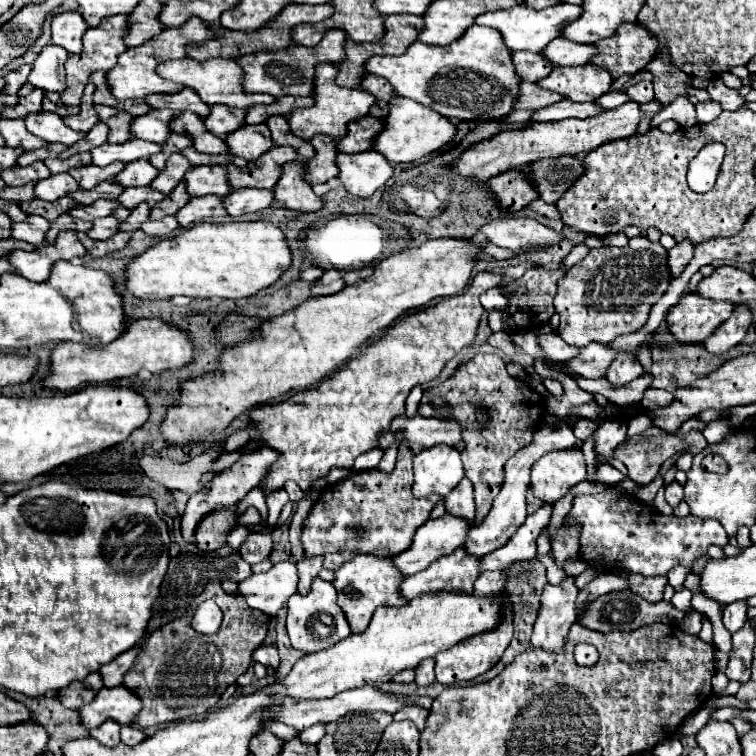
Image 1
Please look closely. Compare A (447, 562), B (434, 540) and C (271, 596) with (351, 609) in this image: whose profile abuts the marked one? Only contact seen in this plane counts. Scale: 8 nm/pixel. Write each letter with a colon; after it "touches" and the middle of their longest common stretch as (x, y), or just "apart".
A: touches (400, 590)
B: touches (398, 567)
C: apart

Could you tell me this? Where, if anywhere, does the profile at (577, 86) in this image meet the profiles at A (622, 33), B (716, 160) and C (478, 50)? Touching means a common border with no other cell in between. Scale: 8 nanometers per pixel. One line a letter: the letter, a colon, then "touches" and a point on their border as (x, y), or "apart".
A: touches (603, 69)
B: apart
C: apart

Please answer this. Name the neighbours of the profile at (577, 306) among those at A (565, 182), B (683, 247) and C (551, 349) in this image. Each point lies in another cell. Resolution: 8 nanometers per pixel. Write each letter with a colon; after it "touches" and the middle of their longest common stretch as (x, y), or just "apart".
A: apart
B: touches (668, 265)
C: touches (564, 340)

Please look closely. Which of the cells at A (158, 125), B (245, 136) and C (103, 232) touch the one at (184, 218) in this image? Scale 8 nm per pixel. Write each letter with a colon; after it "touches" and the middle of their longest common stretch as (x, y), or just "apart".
A: apart
B: apart
C: apart

